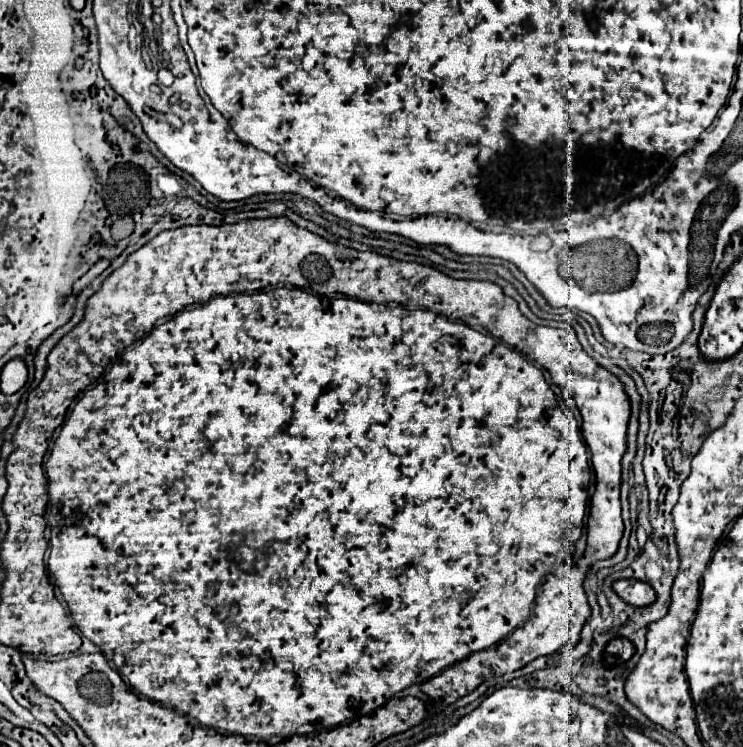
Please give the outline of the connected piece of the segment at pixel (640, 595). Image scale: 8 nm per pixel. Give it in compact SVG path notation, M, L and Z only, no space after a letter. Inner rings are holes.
M619 579L613 583L613 591L629 605L649 605L653 603L655 597L655 591L649 583L645 581L631 581L631 579Z

